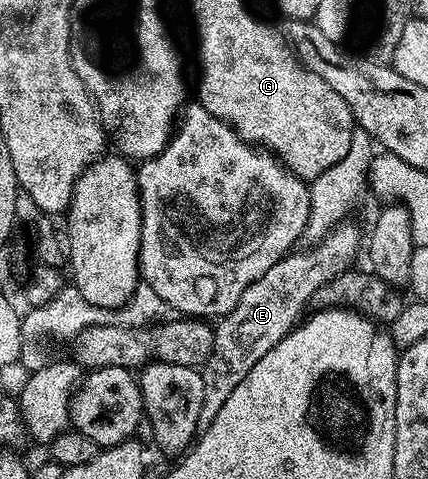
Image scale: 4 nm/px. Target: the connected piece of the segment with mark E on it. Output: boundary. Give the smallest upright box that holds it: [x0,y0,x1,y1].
[199,224,364,431]

